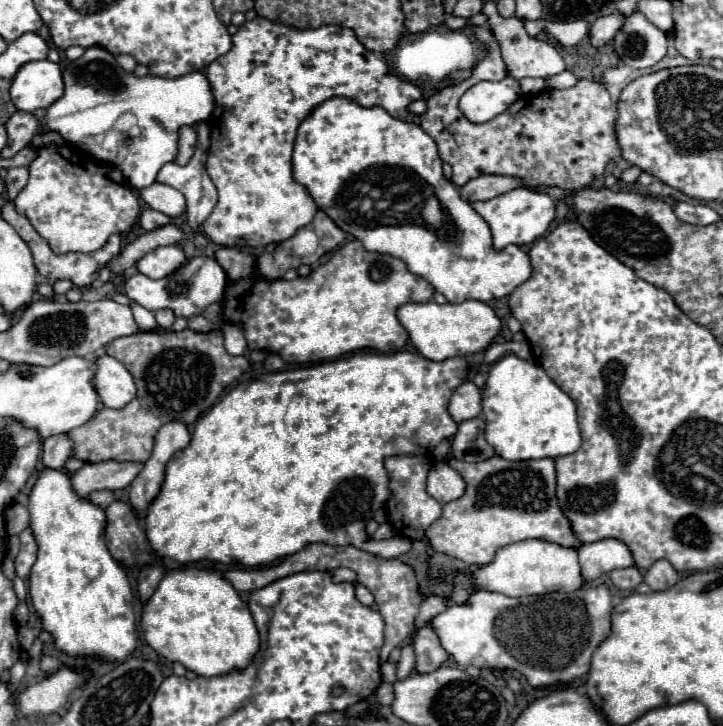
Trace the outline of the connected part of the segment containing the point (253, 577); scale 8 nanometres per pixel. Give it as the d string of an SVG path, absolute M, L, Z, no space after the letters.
M310 543L302 551L286 557L278 565L258 567L258 569L228 569L228 571L222 571L222 573L224 573L224 579L228 579L238 593L250 593L250 591L266 587L266 585L270 585L270 583L274 583L282 577L288 577L292 573L310 571L310 569L334 571L336 567L354 569L358 573L358 583L366 585L374 593L378 611L380 611L380 615L384 617L384 623L386 623L384 645L382 645L382 651L380 651L380 661L384 663L388 659L390 651L394 647L402 645L410 637L410 633L414 629L414 617L418 613L418 607L426 599L420 591L414 569L410 565L402 563L400 559L382 559L382 557L376 557L376 555L366 553L362 549L356 549L356 547L332 547L332 545L326 545L326 543Z

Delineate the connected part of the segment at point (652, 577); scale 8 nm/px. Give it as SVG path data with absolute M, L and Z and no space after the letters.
M660 559L646 571L644 581L650 585L652 591L664 591L670 589L674 583L678 583L678 571L672 567L670 561Z

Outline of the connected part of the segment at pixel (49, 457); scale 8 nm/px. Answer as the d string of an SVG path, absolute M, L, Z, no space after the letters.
M68 433L52 435L42 445L44 445L44 453L42 453L44 467L62 469L64 463L74 455L74 441L68 437Z

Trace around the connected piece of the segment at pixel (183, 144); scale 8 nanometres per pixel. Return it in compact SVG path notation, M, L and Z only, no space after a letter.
M182 127L180 133L180 141L178 141L178 157L176 163L178 165L186 165L190 161L190 157L194 155L194 145L196 145L196 129L194 127Z

